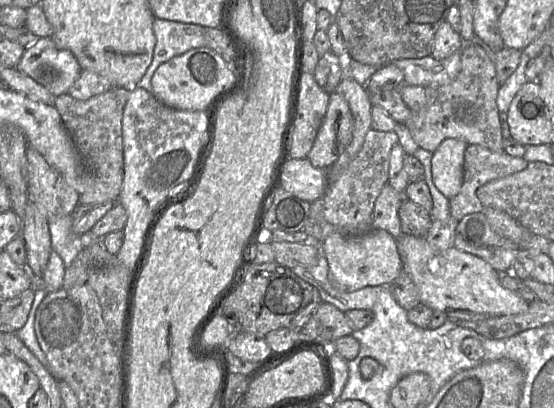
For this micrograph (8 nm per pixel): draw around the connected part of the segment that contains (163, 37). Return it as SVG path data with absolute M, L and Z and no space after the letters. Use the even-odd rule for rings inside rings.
M155 18L153 30L156 44L153 59L136 87L144 88L153 93L151 82L158 67L191 49L205 47L205 29L201 25Z

